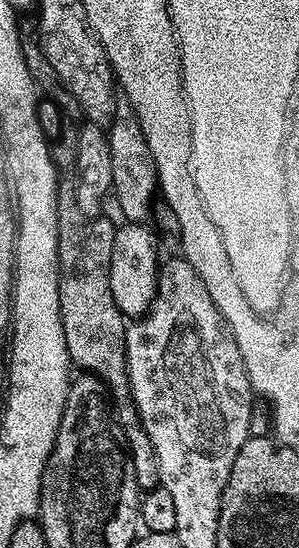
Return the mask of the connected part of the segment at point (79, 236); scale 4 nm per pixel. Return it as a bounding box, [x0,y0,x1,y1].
[57,203,159,491]

